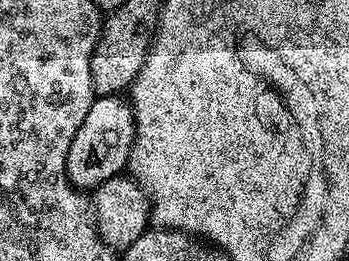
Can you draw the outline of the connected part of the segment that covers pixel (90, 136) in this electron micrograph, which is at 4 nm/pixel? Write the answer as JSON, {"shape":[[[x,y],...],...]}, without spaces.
{"shape":[[[120,95],[97,96],[91,110],[87,110],[87,118],[83,118],[83,126],[79,126],[75,138],[71,138],[71,150],[67,150],[69,181],[79,189],[92,190],[107,182],[107,178],[122,175],[133,149],[136,129],[133,106],[128,99]]]}

